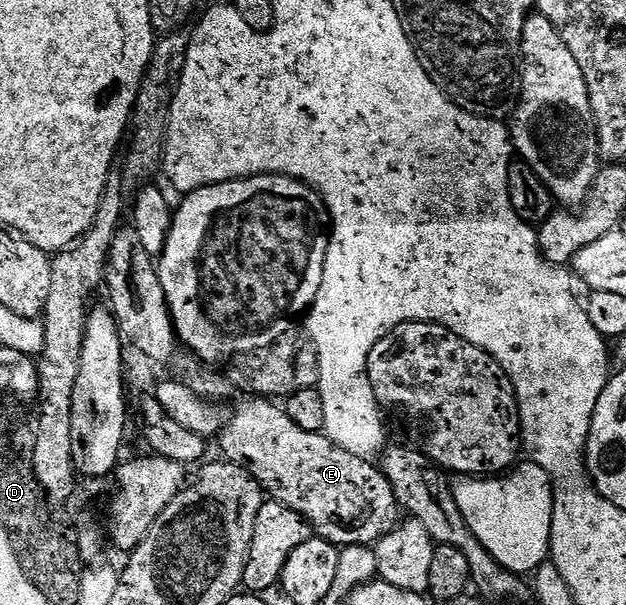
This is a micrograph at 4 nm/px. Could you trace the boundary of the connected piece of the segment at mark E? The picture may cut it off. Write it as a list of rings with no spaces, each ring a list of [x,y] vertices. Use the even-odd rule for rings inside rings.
[[[255,397],[256,399],[244,399],[236,407],[236,416],[227,420],[226,426],[218,436],[220,442],[220,451],[227,462],[238,465],[242,469],[246,469],[251,475],[258,480],[261,489],[269,500],[286,505],[290,509],[294,509],[294,513],[298,513],[303,519],[307,520],[308,526],[313,528],[315,534],[319,538],[330,541],[339,545],[341,548],[355,547],[357,545],[375,545],[384,535],[389,535],[402,519],[402,508],[396,501],[396,494],[390,485],[390,481],[385,477],[383,470],[375,462],[363,459],[362,457],[354,457],[354,453],[346,453],[346,449],[336,446],[328,440],[327,435],[319,431],[307,431],[306,429],[298,429],[298,425],[294,425],[294,421],[290,421],[290,417],[284,412],[283,406],[275,407],[273,400],[268,397]]]

